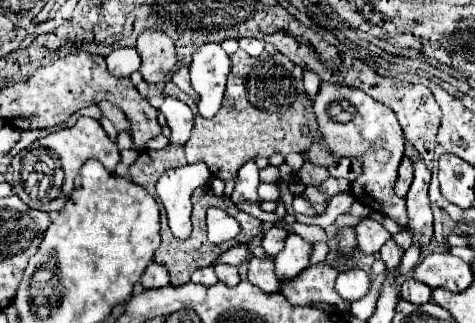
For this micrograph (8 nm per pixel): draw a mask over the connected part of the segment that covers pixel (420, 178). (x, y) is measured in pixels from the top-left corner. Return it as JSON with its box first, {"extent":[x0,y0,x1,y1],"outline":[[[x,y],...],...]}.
{"extent":[407,154,433,254],"outline":[[[411,154],[415,160],[415,180],[407,194],[407,230],[413,236],[413,246],[421,248],[421,254],[427,254],[433,238],[433,212],[427,198],[427,188],[431,180],[431,172],[425,168],[425,164],[417,158],[417,154]]]}

